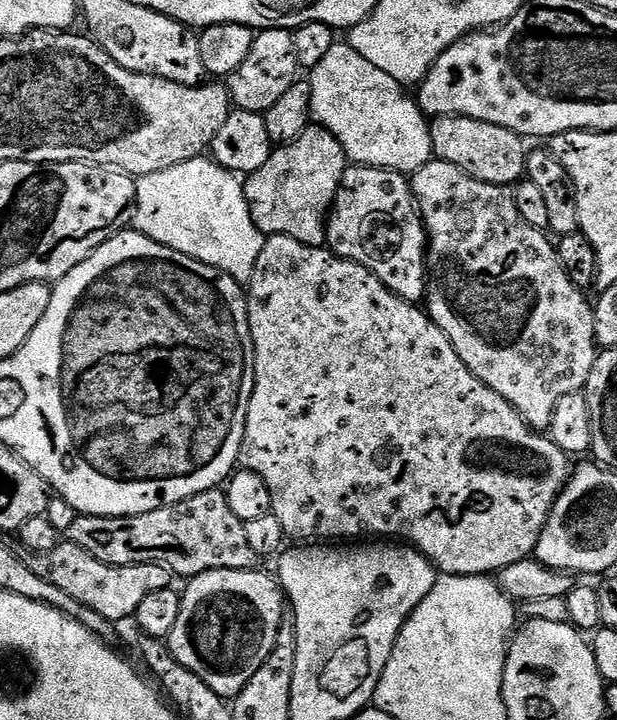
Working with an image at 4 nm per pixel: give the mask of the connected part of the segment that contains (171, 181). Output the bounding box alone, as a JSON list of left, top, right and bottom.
[134,158,266,286]

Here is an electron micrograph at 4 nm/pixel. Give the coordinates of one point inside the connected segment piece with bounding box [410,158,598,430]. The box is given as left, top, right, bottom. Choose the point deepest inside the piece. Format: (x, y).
(496, 286)

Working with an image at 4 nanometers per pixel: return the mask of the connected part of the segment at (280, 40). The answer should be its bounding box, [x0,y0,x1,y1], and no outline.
[227,28,302,113]

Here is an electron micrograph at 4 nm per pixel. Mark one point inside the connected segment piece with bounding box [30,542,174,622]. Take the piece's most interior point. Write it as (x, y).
(116, 592)

